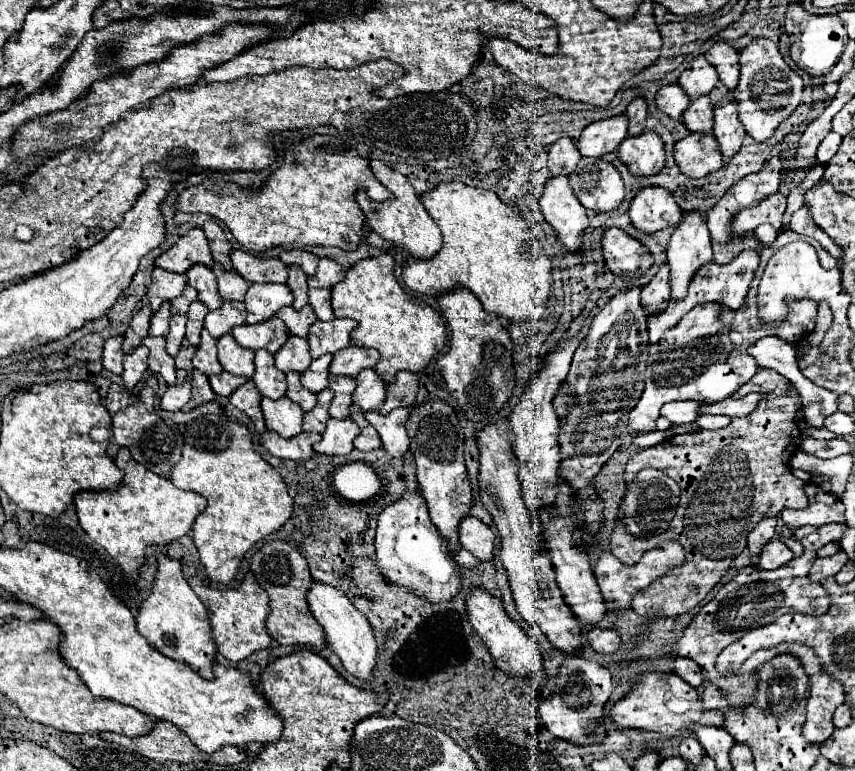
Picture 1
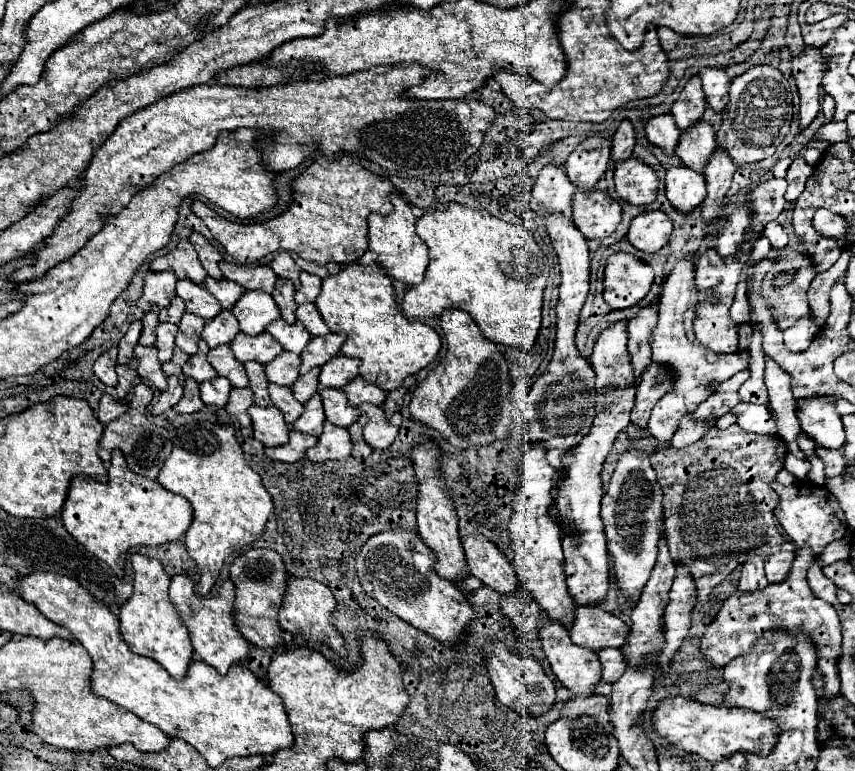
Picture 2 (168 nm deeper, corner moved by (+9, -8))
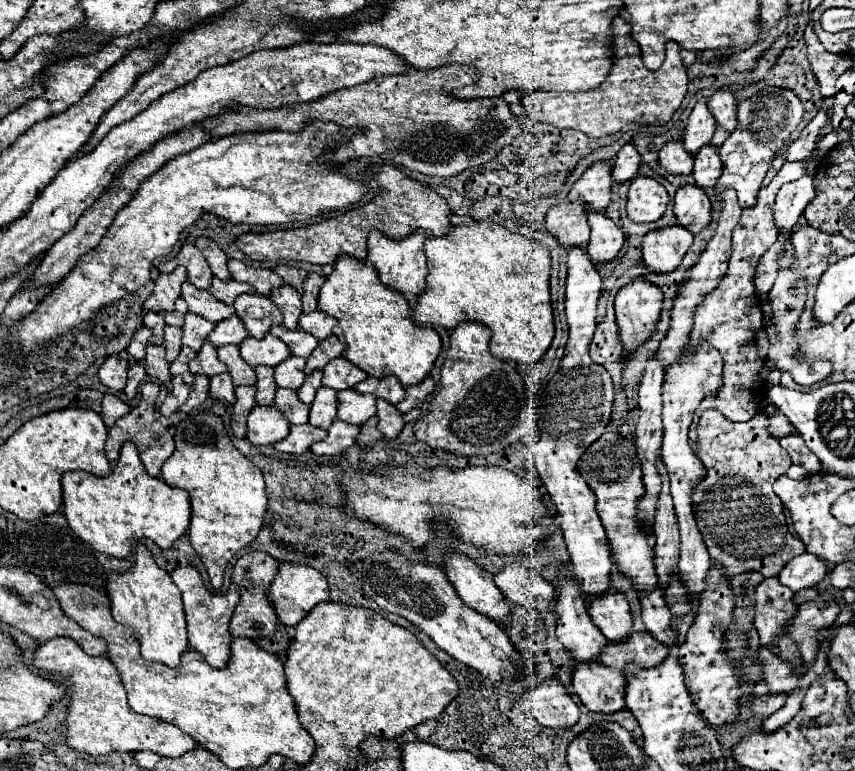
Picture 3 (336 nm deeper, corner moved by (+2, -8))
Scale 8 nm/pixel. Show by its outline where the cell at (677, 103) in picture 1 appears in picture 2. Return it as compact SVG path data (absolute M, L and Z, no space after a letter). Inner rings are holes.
M670 115L652 117L646 125L646 137L654 147L660 147L664 151L664 155L670 155L670 157L676 155L680 129L676 127L676 123Z

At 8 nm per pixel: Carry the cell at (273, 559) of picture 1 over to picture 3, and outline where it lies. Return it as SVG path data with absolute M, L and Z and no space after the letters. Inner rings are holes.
M249 551L235 563L231 577L241 589L241 601L235 607L235 613L233 613L233 619L229 625L229 631L233 637L245 637L245 639L249 637L251 641L259 641L259 639L267 639L275 633L279 619L277 619L275 607L269 599L269 587L275 581L277 571L279 571L279 561L261 551Z

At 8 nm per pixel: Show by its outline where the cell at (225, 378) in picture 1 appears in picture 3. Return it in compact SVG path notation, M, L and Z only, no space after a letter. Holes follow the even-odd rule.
M221 373L211 377L211 387L209 387L209 395L217 401L227 401L227 403L235 403L235 387L231 383L231 375L229 373Z

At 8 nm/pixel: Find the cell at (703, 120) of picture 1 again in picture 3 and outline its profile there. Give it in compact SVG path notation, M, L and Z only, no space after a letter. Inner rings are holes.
M703 145L695 153L695 165L693 165L695 183L703 189L715 187L721 177L721 171L723 171L723 165L721 165L717 149L713 145Z

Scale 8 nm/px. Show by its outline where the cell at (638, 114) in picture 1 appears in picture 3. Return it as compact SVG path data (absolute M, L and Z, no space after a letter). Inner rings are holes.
M625 143L619 153L613 157L613 181L621 183L621 181L629 181L637 175L641 163L641 155L635 149L633 143Z

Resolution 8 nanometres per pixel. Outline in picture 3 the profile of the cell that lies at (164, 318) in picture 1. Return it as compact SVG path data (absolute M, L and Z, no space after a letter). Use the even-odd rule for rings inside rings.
M153 311L153 313L145 313L145 327L149 327L153 331L149 343L151 345L163 345L163 327L165 327L165 319L161 311Z

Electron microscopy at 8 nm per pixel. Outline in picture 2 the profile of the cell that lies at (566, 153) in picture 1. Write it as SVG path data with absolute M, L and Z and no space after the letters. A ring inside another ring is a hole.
M546 165L534 185L532 195L532 211L538 215L550 215L558 213L564 217L572 217L572 195L576 193L576 187L568 183L564 169Z

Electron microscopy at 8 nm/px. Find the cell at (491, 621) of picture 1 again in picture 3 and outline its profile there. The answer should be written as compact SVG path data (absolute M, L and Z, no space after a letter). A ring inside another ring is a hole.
M545 679L535 685L523 695L519 707L545 727L573 727L579 719L577 705L557 679Z

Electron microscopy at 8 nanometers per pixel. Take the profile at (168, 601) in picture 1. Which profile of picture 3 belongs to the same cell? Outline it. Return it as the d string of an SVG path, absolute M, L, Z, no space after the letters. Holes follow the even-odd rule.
M145 545L137 547L137 561L129 571L113 573L109 577L107 593L111 599L113 619L121 625L131 627L141 645L141 657L169 667L179 667L181 655L189 649L181 591L173 583L171 575L157 567Z

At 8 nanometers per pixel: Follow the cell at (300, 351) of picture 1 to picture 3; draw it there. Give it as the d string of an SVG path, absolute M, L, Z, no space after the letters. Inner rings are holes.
M289 357L283 363L275 367L275 383L277 387L289 387L289 389L299 389L305 381L305 359L299 357Z

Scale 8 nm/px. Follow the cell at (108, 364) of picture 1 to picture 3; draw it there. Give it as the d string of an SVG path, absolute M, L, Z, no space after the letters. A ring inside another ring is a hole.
M121 351L117 355L109 355L105 359L105 363L99 367L99 379L107 387L123 391L125 381L127 381L127 369L129 369L127 351Z

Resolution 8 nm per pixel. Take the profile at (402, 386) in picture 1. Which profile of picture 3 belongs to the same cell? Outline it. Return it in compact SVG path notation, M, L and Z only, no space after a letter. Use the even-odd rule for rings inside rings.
M425 377L419 385L407 387L407 389L405 389L405 399L403 399L401 403L397 403L395 409L397 409L399 413L407 413L407 411L411 411L411 409L415 409L415 407L421 407L423 401L425 401L425 397L433 391L433 385L435 385L433 379L431 379L431 377Z

